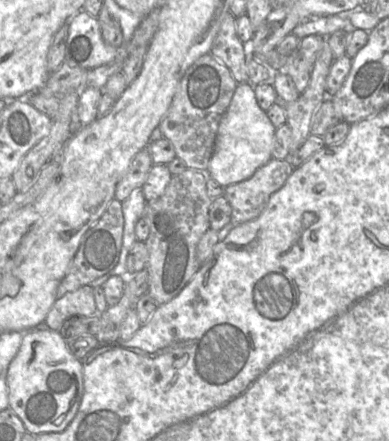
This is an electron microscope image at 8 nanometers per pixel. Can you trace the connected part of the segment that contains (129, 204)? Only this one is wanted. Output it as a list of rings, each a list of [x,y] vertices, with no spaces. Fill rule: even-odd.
[[[142,188],[134,189],[130,195],[121,202],[121,206],[124,218],[124,228],[119,261],[109,273],[99,277],[90,284],[93,288],[102,287],[111,276],[128,277],[126,266],[127,256],[136,240],[135,225],[143,216],[146,206]]]

